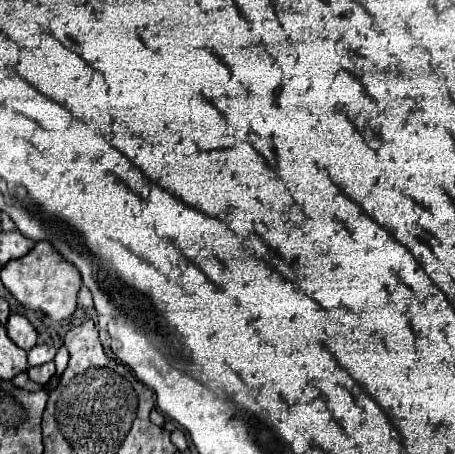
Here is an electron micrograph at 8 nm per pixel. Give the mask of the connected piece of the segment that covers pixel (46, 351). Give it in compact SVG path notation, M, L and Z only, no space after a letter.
M38 344L34 346L30 352L28 352L28 366L34 368L34 366L42 366L46 362L52 362L56 356L56 348L48 346L48 344Z

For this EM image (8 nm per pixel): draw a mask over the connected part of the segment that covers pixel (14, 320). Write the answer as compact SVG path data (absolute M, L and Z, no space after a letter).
M12 314L8 318L8 324L6 324L6 330L8 330L8 336L14 344L18 344L22 350L30 350L34 344L36 344L36 330L34 326L26 320L26 316L22 314Z

